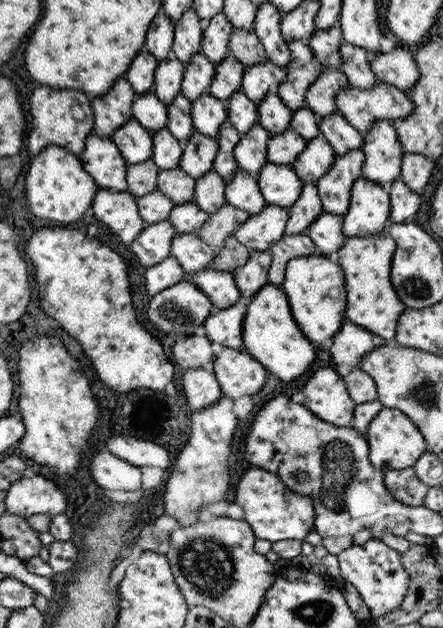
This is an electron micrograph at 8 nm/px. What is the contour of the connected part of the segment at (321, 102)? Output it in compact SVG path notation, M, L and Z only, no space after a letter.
M323 67L321 75L305 91L306 108L315 115L316 121L338 114L335 93L347 87L347 76L339 69Z

